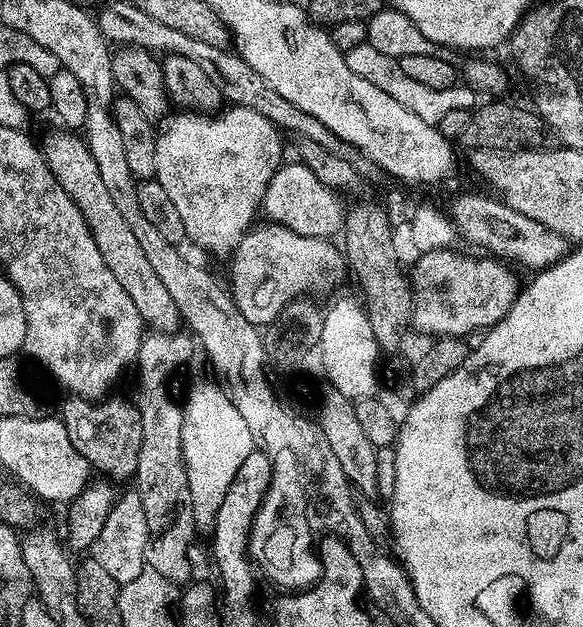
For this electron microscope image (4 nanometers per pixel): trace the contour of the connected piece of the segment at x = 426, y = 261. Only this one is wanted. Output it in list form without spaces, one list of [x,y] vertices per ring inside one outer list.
[[[453,248],[427,249],[414,265],[414,277],[412,273],[413,328],[435,333],[438,339],[462,339],[465,333],[489,330],[508,315],[520,292],[520,284],[505,264],[486,255],[465,257],[454,252]]]

